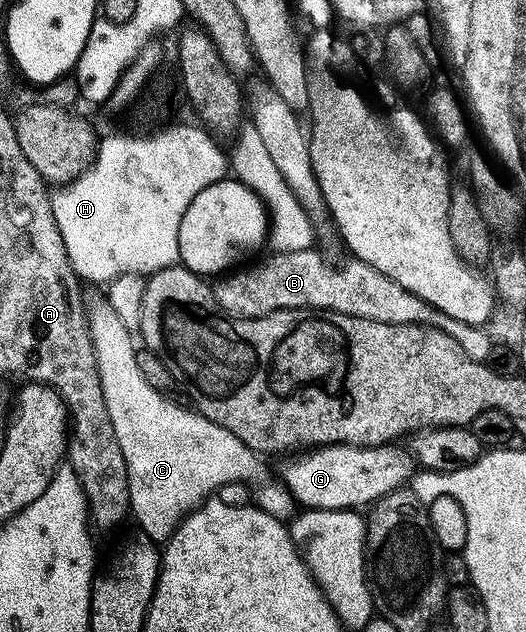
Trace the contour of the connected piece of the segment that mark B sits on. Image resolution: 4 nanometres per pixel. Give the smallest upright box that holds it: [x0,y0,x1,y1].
[213,250,412,326]

